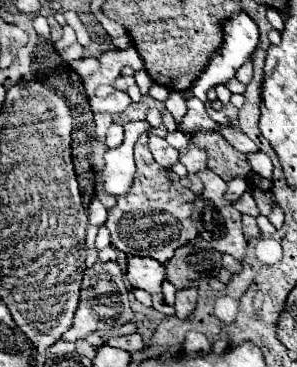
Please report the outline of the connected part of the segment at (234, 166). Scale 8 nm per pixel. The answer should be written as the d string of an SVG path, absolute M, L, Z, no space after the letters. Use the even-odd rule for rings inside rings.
M214 130L196 132L192 136L192 142L208 152L208 156L210 156L208 168L214 170L222 180L226 180L226 182L230 182L232 178L252 180L252 176L256 174L250 168L248 158L242 152L234 150L220 132L214 132Z

